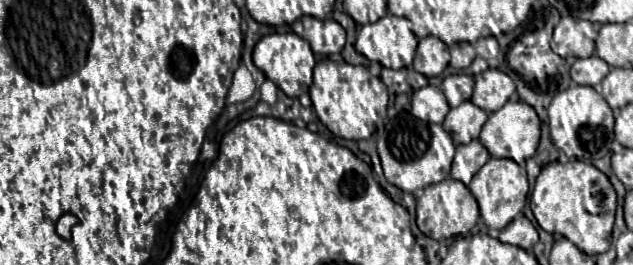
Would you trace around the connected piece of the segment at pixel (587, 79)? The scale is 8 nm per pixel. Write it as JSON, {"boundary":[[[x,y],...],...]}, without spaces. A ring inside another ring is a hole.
{"boundary":[[[592,55],[586,59],[576,59],[574,65],[570,67],[570,77],[578,83],[578,85],[598,85],[610,71],[610,65],[604,65],[604,61],[600,61],[600,57]]]}

